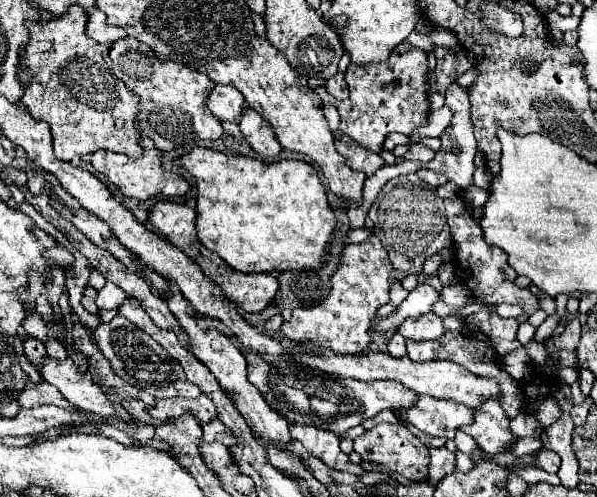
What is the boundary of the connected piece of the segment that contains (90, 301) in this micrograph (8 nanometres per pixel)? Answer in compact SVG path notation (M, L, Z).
M86 288L84 290L84 298L82 298L82 306L92 312L92 314L98 314L98 306L96 306L96 290L94 288Z

